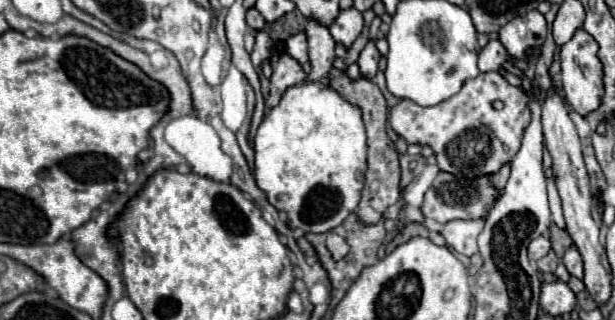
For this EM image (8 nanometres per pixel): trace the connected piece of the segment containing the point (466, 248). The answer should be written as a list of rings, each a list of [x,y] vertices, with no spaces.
[[[456,219],[456,221],[448,221],[444,227],[442,227],[442,235],[446,239],[446,245],[462,255],[474,255],[478,253],[478,245],[476,245],[476,239],[478,235],[482,233],[484,229],[484,219],[478,219],[478,221],[462,221],[462,219]]]

